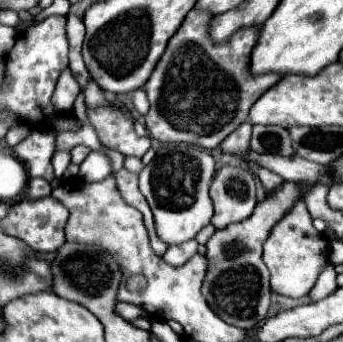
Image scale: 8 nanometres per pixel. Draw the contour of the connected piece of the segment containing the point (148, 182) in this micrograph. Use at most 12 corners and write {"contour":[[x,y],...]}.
{"contour":[[164,145],[140,191],[168,245],[194,239],[214,209],[216,167],[196,145]]}

